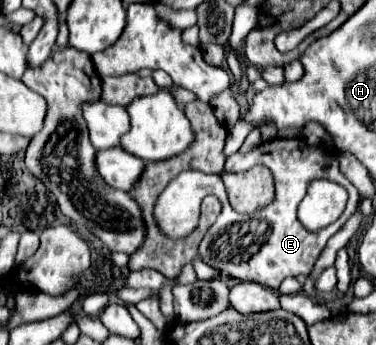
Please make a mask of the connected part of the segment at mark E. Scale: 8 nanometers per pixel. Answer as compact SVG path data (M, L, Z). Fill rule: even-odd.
M277 137L277 139L265 141L249 155L237 152L226 159L224 170L237 173L237 171L245 171L257 163L271 169L271 173L275 177L275 199L269 205L265 205L265 209L259 209L253 215L241 215L241 213L233 211L221 175L183 173L183 177L195 177L195 179L185 179L183 187L185 187L185 191L203 191L207 195L214 195L221 201L221 207L223 207L217 221L211 225L211 229L205 233L203 241L199 243L199 257L213 269L219 269L221 273L227 273L241 281L255 281L259 285L267 285L267 289L277 291L285 277L309 275L317 257L325 249L327 241L357 211L359 191L341 173L337 155L333 151L325 151L317 145L309 145L301 137L295 137L295 139L279 139ZM313 179L329 179L329 181L343 185L349 191L349 201L347 201L347 209L343 211L343 215L335 223L331 223L329 227L325 227L321 231L307 231L301 225L301 221L297 219L297 205L301 203L301 199L307 191L307 183Z

